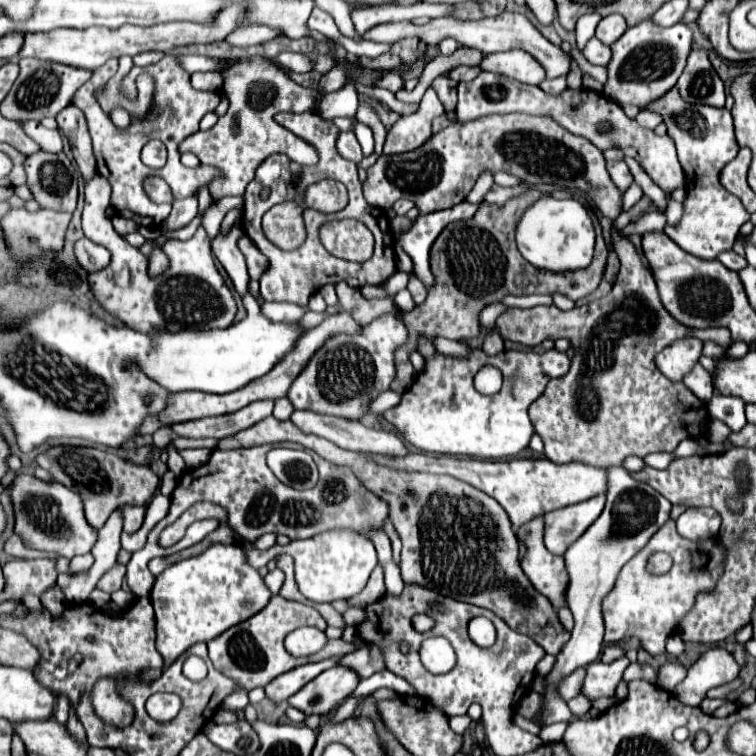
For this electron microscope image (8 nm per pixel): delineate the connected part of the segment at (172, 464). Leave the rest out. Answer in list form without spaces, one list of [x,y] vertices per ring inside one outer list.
[[[169,443],[169,445],[165,447],[165,451],[167,451],[167,455],[169,455],[169,459],[167,459],[167,467],[169,467],[169,471],[173,471],[173,473],[179,477],[179,475],[187,469],[183,457],[181,457],[179,451],[173,447],[173,443]]]

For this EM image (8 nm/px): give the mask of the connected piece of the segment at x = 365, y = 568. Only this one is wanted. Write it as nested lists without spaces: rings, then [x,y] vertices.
[[[325,531],[321,535],[315,535],[315,537],[309,537],[303,541],[291,541],[283,546],[276,544],[266,551],[255,549],[251,543],[243,543],[241,549],[245,553],[247,563],[255,569],[265,567],[270,560],[278,556],[278,553],[291,555],[295,559],[297,583],[301,587],[301,593],[315,603],[331,604],[340,613],[348,609],[349,597],[357,595],[365,587],[371,571],[377,565],[375,547],[371,545],[371,541],[367,541],[365,537],[351,533],[351,531]]]

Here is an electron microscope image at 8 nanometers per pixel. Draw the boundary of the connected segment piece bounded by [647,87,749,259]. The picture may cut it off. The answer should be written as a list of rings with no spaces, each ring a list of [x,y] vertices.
[[[675,87],[665,93],[661,101],[647,105],[647,109],[657,111],[667,123],[667,133],[677,145],[679,163],[685,171],[687,197],[683,201],[683,217],[677,225],[667,223],[663,231],[689,255],[699,259],[717,259],[719,253],[731,251],[735,237],[739,235],[739,227],[749,221],[749,213],[743,209],[741,201],[719,183],[721,169],[739,153],[739,145],[733,135],[731,111],[725,107],[687,105]]]

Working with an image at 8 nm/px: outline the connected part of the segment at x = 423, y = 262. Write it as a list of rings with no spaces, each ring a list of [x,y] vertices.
[[[461,201],[455,207],[449,207],[449,209],[435,211],[431,215],[419,217],[413,223],[413,227],[405,235],[401,235],[399,245],[413,259],[413,263],[415,263],[415,271],[413,273],[423,281],[423,285],[427,289],[433,285],[431,269],[429,269],[429,249],[431,249],[433,241],[443,231],[443,227],[447,227],[453,221],[471,219],[477,213],[477,209],[479,209],[479,205],[471,205],[467,201]]]

